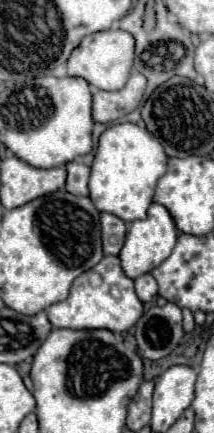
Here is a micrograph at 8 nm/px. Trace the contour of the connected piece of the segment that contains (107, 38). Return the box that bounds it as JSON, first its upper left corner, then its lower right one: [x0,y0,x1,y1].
[67,30,135,90]

